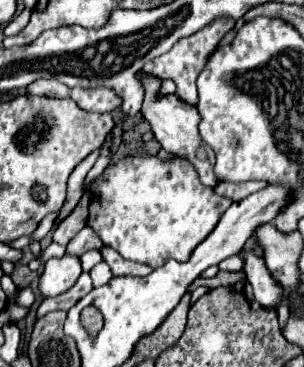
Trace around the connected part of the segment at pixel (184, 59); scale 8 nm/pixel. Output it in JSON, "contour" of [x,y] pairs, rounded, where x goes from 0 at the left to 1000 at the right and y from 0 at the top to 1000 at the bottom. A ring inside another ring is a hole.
{"contour":[[[750,46],[697,57],[697,68],[678,68],[671,79],[645,84],[638,95],[579,112],[572,128],[553,144],[539,144],[539,150],[487,166],[467,183],[467,199],[520,210],[520,215],[566,215],[579,226],[579,264],[599,270],[599,275],[612,275],[612,281],[625,281],[625,286],[645,286],[645,275],[651,275],[651,259],[645,259],[645,210],[658,204],[664,177],[678,177],[684,155],[717,134],[730,101],[770,74],[770,63],[776,57],[750,57]]]}

